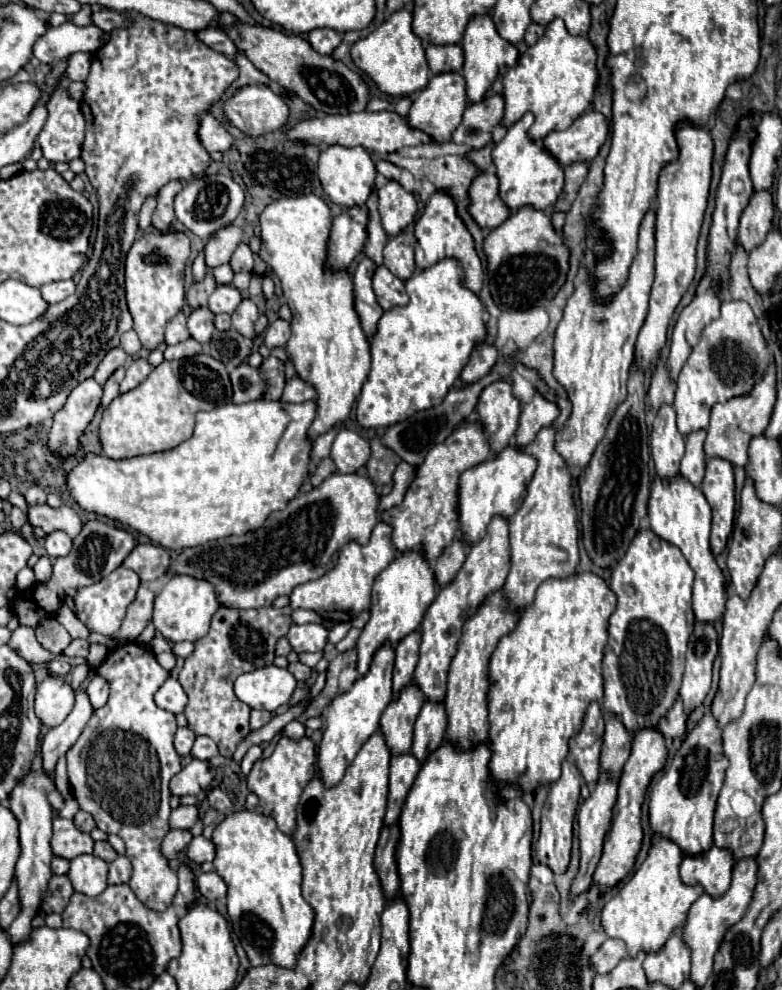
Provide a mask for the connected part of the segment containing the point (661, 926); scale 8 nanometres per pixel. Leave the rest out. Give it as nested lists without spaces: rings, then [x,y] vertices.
[[[658,837],[648,851],[648,857],[638,867],[638,871],[626,881],[626,885],[604,905],[602,927],[608,937],[624,939],[628,945],[628,955],[638,951],[658,951],[672,935],[674,927],[686,921],[688,909],[704,893],[702,887],[682,883],[678,867],[684,859],[682,849],[666,837]]]

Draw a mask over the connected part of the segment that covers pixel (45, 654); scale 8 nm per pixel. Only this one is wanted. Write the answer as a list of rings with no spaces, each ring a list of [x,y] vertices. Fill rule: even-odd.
[[[18,627],[8,645],[22,657],[26,659],[28,663],[48,663],[48,661],[54,661],[54,659],[66,659],[64,655],[50,655],[50,651],[46,651],[38,641],[36,641],[36,635],[34,635],[34,629],[30,627]]]

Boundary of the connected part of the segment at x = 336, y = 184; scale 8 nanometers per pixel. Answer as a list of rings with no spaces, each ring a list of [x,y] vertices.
[[[330,145],[320,153],[318,179],[330,201],[340,207],[362,207],[372,191],[374,177],[376,177],[376,167],[364,147]]]

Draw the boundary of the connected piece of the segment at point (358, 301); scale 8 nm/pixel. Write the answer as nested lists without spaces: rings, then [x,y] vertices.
[[[362,259],[354,273],[354,309],[360,317],[360,325],[368,337],[374,335],[376,323],[382,317],[382,307],[376,303],[372,291],[372,273],[376,265],[370,259]]]

